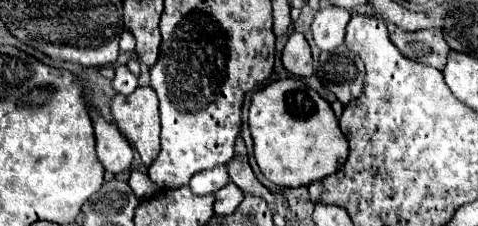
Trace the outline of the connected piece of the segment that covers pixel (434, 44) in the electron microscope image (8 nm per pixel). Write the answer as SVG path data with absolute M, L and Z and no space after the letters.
M388 23L388 31L392 43L404 53L404 57L418 59L424 65L432 65L440 71L446 67L450 47L440 29L432 27L422 31L402 31L394 23Z

